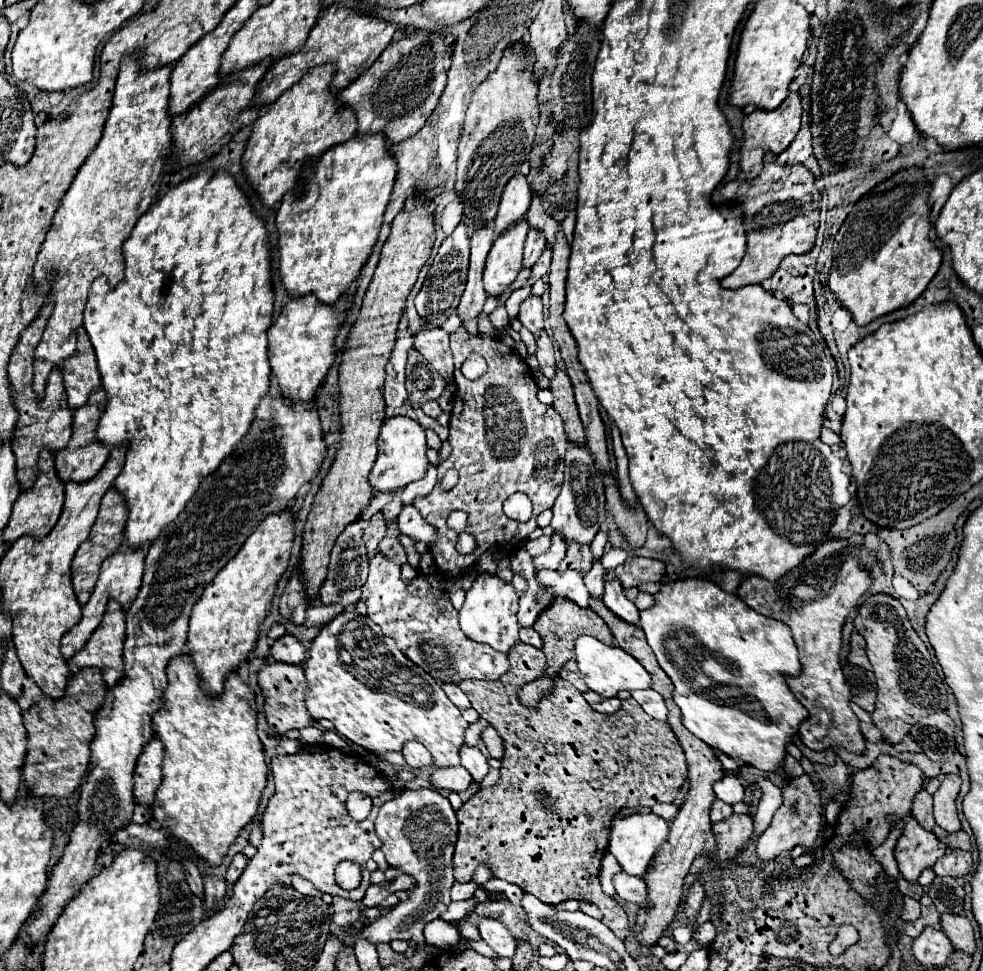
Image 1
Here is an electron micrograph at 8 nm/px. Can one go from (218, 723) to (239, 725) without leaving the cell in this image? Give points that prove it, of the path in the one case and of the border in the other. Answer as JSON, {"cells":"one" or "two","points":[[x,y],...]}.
{"cells":"one","points":[[228,723]]}

